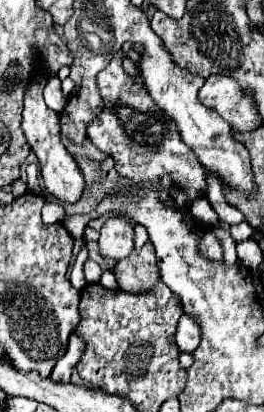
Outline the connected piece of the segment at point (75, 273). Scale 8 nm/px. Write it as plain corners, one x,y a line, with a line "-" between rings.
84,243
81,247
80,252
78,253
78,256
74,262
74,264
71,267
70,272
70,282
76,289
83,289
87,286
87,282
85,281
84,277
84,263
88,259
88,249
86,244

